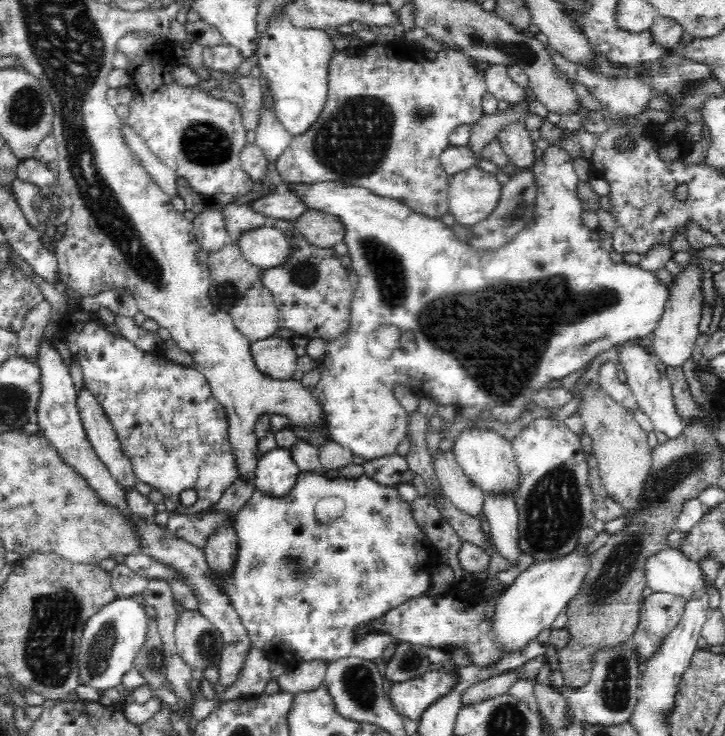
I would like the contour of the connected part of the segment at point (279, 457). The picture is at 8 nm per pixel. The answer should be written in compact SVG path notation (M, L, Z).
M280 447L259 457L254 488L264 495L284 497L295 486L300 474L291 452Z

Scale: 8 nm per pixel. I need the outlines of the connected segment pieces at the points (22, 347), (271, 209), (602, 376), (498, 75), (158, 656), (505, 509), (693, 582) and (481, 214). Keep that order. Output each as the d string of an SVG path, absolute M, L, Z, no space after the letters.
M46 299L32 308L32 311L24 318L22 328L16 332L19 342L17 355L29 356L36 360L38 344L40 344L40 338L43 338L42 334L46 330L46 325L51 320L51 313L52 306Z
M279 188L276 194L264 194L246 205L250 205L252 211L256 211L262 216L278 218L278 220L293 221L302 212L307 211L304 203L300 203L300 200L296 197L296 193L288 191L288 188L286 192Z
M606 362L599 370L597 383L618 404L632 414L639 408L630 388L624 384L616 370L616 362Z
M503 64L489 66L485 70L487 91L493 94L497 100L505 100L509 104L524 102L524 88L518 86L507 73Z
M149 618L148 634L133 660L133 667L144 678L144 684L150 688L152 697L160 699L169 705L170 710L176 712L179 709L178 695L167 679L167 663L170 659L160 638L156 619Z
M486 495L483 500L483 513L489 522L493 546L508 560L509 567L523 554L519 547L519 512L515 501L512 495Z
M663 549L644 562L646 586L653 593L672 593L685 601L703 587L700 565L681 553L681 550Z
M478 166L449 175L449 212L456 223L474 226L496 208L501 190L496 175Z

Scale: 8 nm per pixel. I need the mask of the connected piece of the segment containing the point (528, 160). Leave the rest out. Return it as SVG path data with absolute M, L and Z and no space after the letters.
M524 122L508 125L500 131L497 139L500 141L509 164L519 170L530 170L535 163L534 139L532 133L526 129Z

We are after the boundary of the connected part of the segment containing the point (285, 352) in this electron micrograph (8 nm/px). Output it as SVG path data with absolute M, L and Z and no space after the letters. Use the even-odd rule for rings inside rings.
M276 335L256 340L250 344L250 352L258 371L271 380L292 380L296 370L296 353L289 339Z

